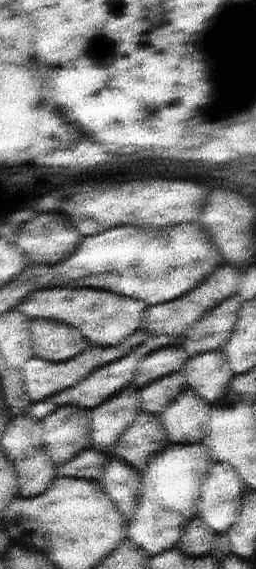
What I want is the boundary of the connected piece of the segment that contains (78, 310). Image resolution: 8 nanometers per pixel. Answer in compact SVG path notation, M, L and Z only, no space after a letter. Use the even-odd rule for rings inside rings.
M99 287L85 288L49 288L37 290L27 297L23 305L17 310L31 319L51 319L61 321L78 327L87 335L93 344L99 343L101 347L118 346L131 337L131 331L139 331L147 323L147 310L150 305L141 299L127 297L123 294L103 290Z

